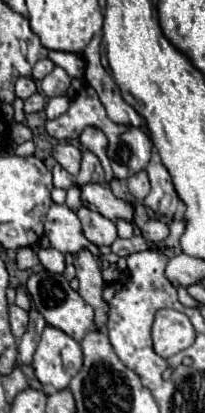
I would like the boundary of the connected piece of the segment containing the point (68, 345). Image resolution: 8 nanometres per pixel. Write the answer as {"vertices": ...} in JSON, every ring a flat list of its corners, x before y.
{"vertices":[[45,326,33,356,33,370,37,380,41,384,51,384,57,390,63,390,81,364,83,354,79,344,59,328]]}

